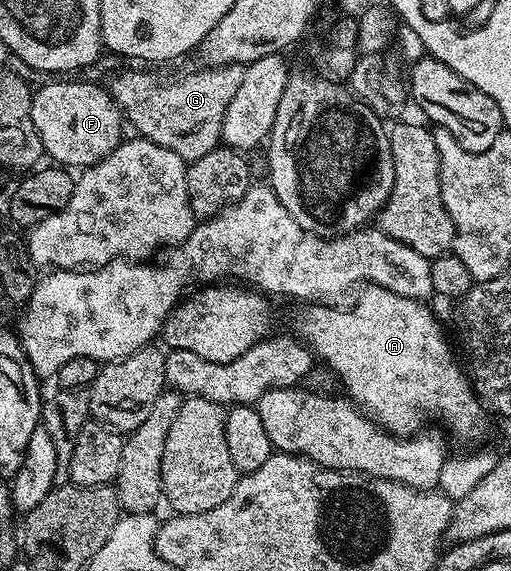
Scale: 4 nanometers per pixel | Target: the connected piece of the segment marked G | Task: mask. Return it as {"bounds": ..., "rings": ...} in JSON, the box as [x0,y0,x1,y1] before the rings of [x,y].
{"bounds":[108,66,244,163],"rings":[[[210,66],[209,68],[202,68],[206,70],[194,70],[191,74],[182,74],[179,78],[170,78],[167,82],[161,82],[154,74],[149,74],[149,69],[138,68],[142,70],[126,70],[123,74],[115,76],[111,82],[108,82],[108,89],[110,95],[114,97],[114,102],[117,104],[119,110],[122,111],[125,121],[130,122],[135,126],[137,133],[143,138],[152,140],[156,144],[160,144],[164,148],[168,148],[172,152],[176,152],[176,156],[180,156],[186,163],[192,163],[200,160],[200,156],[204,156],[208,152],[212,152],[222,142],[222,125],[224,124],[224,116],[228,112],[228,104],[232,104],[232,96],[236,96],[236,91],[240,89],[240,84],[244,80],[244,69],[241,66]]]}

